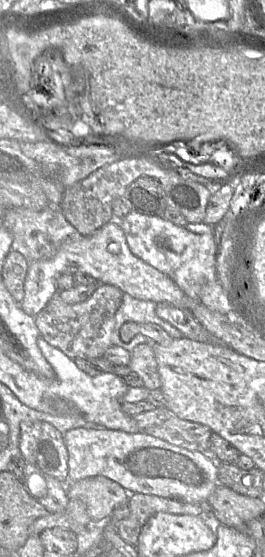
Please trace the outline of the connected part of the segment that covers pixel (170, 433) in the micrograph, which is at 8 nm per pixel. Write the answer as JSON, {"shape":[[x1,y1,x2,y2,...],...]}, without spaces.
{"shape":[[155,408,133,417,139,432,170,444,208,453,212,430,203,424,183,420,168,408]]}

